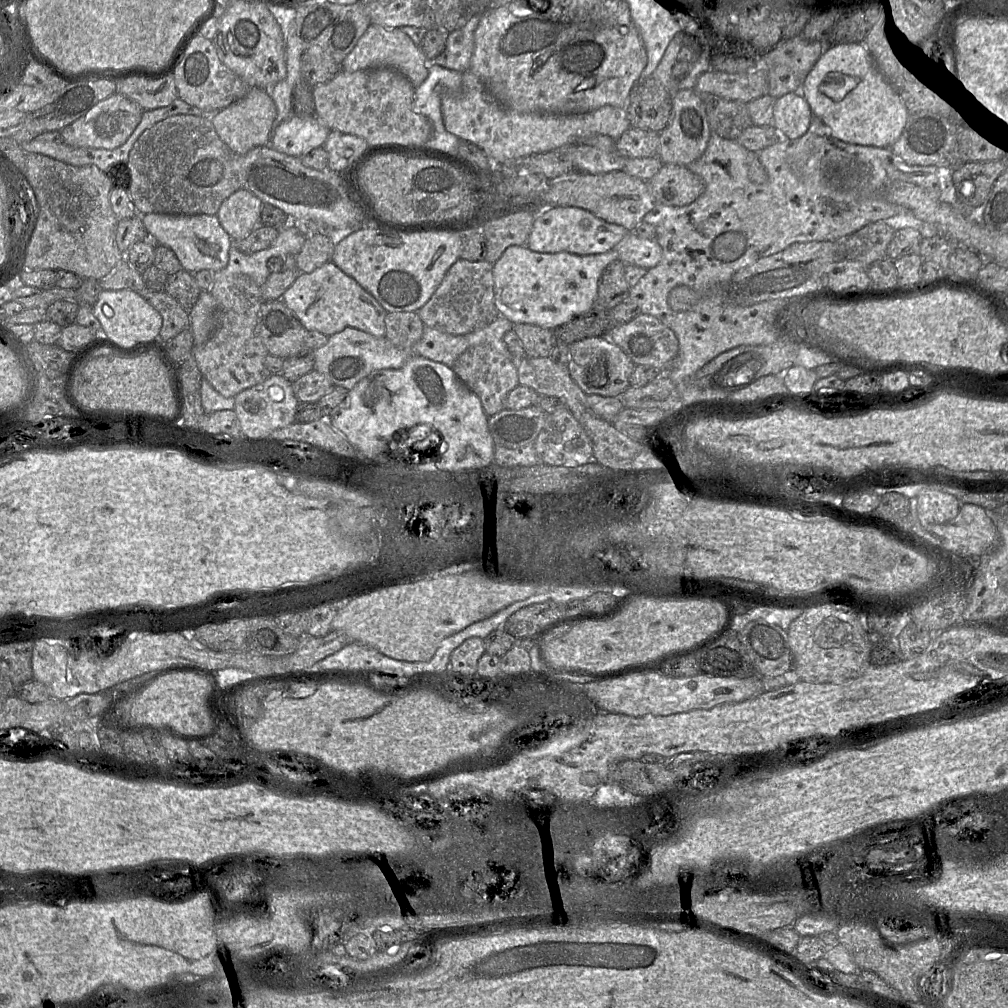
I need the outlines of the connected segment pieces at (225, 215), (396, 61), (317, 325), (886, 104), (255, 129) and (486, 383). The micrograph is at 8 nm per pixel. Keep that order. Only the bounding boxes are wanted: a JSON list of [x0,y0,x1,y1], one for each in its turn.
[[216,187,263,241],[342,23,429,89],[281,261,388,337],[801,43,908,148],[212,87,276,155],[452,345,519,417]]

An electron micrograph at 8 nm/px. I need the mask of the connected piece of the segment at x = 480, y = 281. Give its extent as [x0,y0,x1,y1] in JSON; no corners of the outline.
[417,258,497,335]

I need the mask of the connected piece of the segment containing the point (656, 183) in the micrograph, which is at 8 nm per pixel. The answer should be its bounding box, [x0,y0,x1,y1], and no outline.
[647,164,705,207]

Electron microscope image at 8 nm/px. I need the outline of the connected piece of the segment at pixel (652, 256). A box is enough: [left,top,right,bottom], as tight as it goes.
[615,233,662,269]

